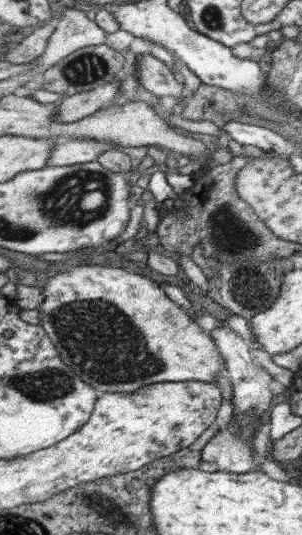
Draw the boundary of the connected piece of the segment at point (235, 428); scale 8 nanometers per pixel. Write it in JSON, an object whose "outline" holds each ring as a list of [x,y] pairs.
{"outline":[[[216,327],[209,331],[209,337],[213,340],[215,347],[219,350],[219,355],[225,366],[224,372],[229,378],[232,388],[231,402],[233,405],[230,422],[224,431],[217,432],[201,450],[201,460],[215,464],[218,471],[226,471],[234,474],[242,474],[254,471],[255,464],[250,440],[258,430],[259,416],[262,412],[269,414],[273,405],[270,405],[272,392],[270,391],[270,380],[272,378],[263,367],[257,366],[252,362],[248,355],[248,345],[238,334],[231,331],[228,327]]]}

